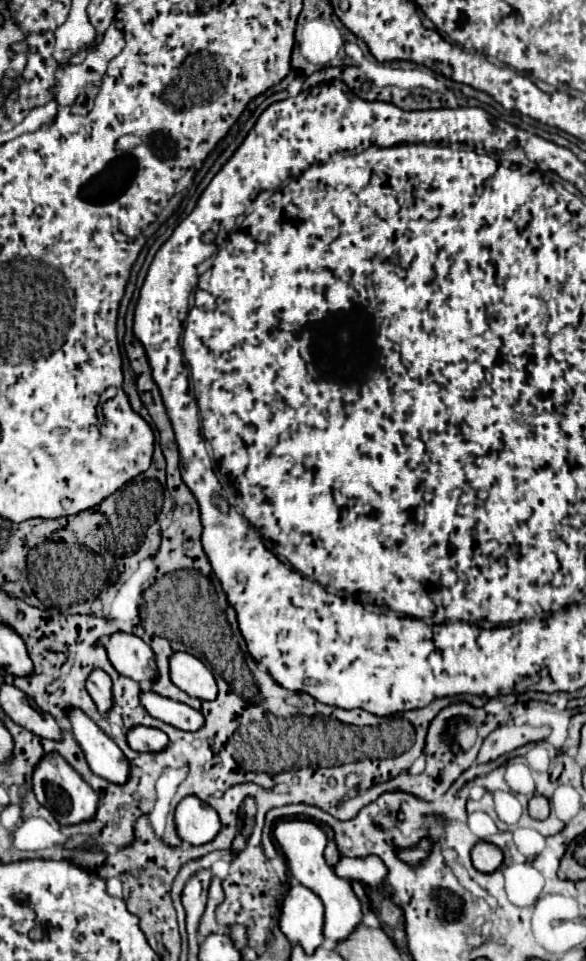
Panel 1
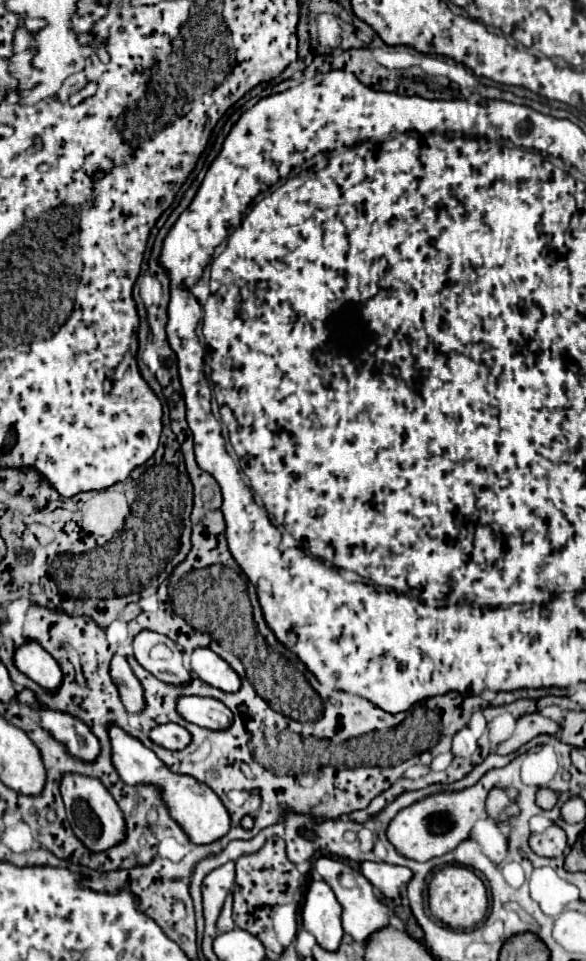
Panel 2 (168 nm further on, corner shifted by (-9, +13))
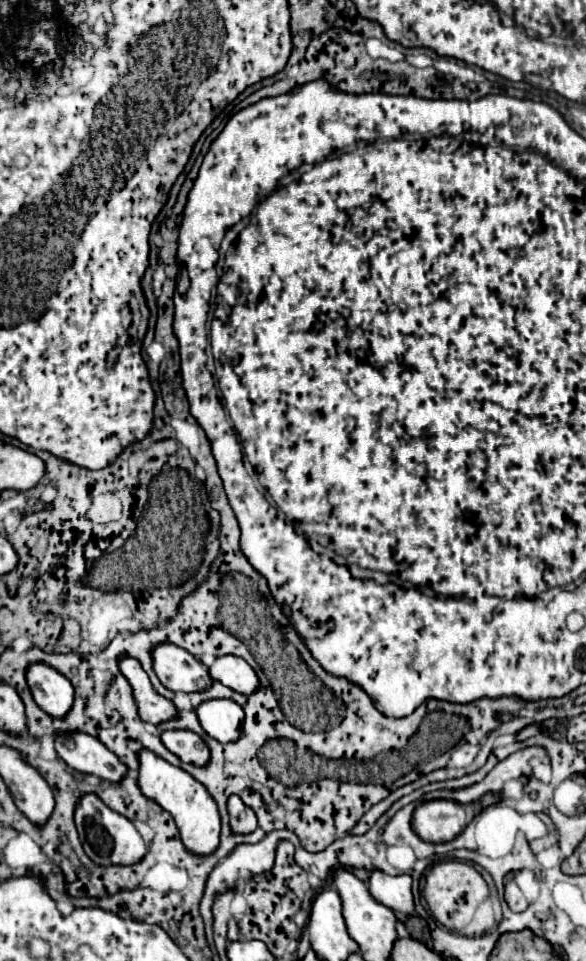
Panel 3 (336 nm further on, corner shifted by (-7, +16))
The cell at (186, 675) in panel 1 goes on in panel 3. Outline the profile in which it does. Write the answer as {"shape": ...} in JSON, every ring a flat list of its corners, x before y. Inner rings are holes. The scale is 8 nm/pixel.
{"shape":[[219,656,215,662,209,666,209,676,223,686,241,692,241,694,251,694,255,688,259,688,257,674,253,668,239,656]]}

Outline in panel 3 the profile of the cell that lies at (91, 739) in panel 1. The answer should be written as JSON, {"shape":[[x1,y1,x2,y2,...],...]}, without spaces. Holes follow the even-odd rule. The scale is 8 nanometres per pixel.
{"shape":[[145,748,139,750,137,760,139,760,137,784,143,796,147,796,149,800,155,800,163,810,167,810,173,816,185,848,199,856,215,852,215,848,219,846,221,816,219,816,217,802,207,792,207,788,203,788,203,784,195,780,191,774,187,774,183,768,169,764,167,760,163,760,151,750,145,750]]}

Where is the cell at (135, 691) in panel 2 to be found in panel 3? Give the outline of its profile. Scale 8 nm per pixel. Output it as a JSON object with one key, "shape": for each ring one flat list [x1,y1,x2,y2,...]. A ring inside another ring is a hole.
{"shape":[[125,656,119,662,119,670,127,678,129,686,133,688,133,698,135,698,135,704,139,708,139,716,143,722,159,724,159,722,175,716,175,704,171,704,171,700,159,696,153,690,149,676,141,668,139,660]]}

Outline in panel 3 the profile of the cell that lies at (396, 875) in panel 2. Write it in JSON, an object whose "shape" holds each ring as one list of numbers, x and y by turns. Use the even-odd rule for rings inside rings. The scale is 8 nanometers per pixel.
{"shape":[[371,870,369,892,371,892,371,896,375,896,375,900,379,900,383,906,391,908,393,912,401,912,401,914,409,916,415,910,409,874,389,876,381,870]]}

